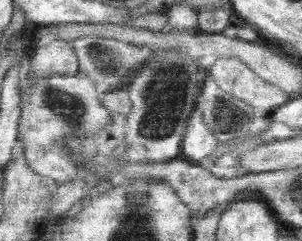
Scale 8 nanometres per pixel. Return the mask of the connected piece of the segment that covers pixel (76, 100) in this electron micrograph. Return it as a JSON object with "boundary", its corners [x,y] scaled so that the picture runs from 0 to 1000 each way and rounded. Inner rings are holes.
{"boundary":[[[262,295],[252,311],[219,311],[212,320],[205,311],[166,311],[166,320],[149,320],[149,328],[113,349],[99,340],[99,328],[93,332],[96,349],[86,361],[63,353],[73,398],[73,411],[66,411],[73,469],[66,469],[56,573],[79,606],[86,672],[113,714],[132,718],[132,726],[159,726],[189,768],[245,751],[255,739],[258,718],[252,710],[258,701],[245,685],[245,664],[225,647],[219,568],[232,568],[232,560],[278,568],[285,552],[325,552],[338,535],[351,535],[364,519],[368,469],[331,419],[318,349],[288,311],[268,311]]]}

